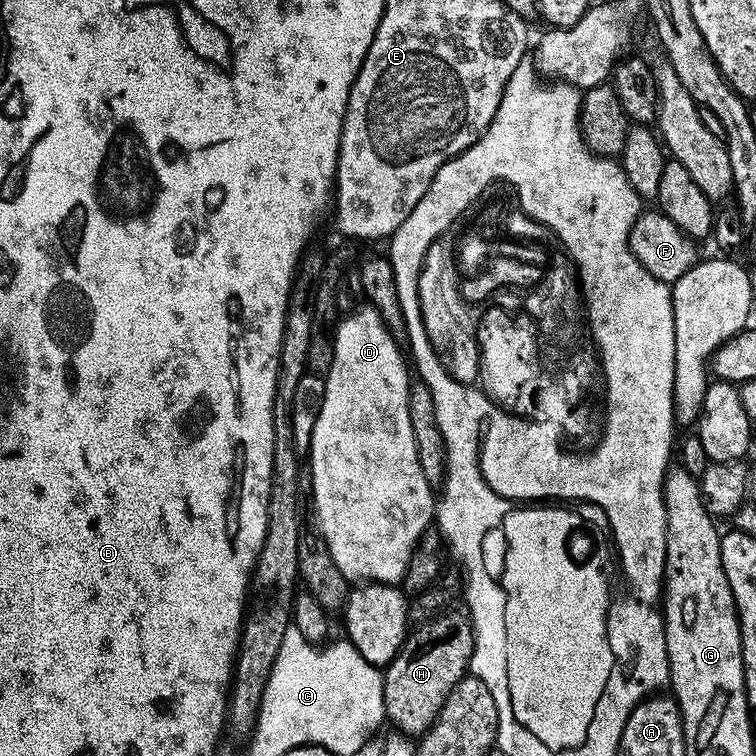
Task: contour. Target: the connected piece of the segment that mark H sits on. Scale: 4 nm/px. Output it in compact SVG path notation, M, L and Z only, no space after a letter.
M445 611L435 619L409 631L404 646L391 664L383 669L384 714L395 731L419 738L432 727L442 710L450 690L469 671L476 639L472 633L472 617L467 611Z

